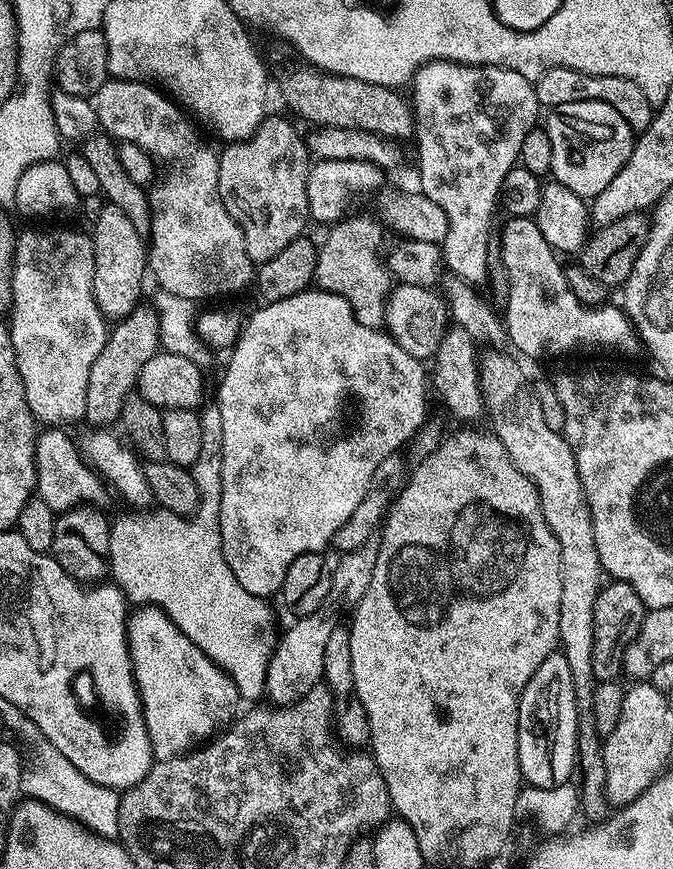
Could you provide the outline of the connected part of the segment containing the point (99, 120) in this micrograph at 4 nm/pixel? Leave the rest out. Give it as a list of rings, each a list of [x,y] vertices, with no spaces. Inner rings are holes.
[[[109,78],[102,90],[95,92],[90,99],[96,111],[96,123],[107,135],[117,141],[125,140],[142,146],[159,161],[173,160],[174,163],[180,164],[180,172],[172,173],[165,180],[163,177],[148,192],[150,243],[146,248],[146,268],[151,279],[153,276],[163,291],[178,294],[178,298],[193,302],[212,300],[215,296],[228,296],[231,292],[242,291],[247,284],[249,287],[254,280],[254,265],[246,250],[242,230],[236,225],[234,218],[230,218],[218,194],[220,162],[217,153],[212,153],[200,141],[199,134],[192,129],[193,121],[163,91],[157,90],[148,82]]]

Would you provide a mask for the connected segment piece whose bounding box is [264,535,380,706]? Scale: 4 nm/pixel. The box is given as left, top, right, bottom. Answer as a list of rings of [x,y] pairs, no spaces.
[[[374,535],[366,538],[366,542],[362,542],[362,546],[358,546],[358,550],[343,553],[339,557],[340,561],[335,561],[332,569],[332,585],[328,591],[328,597],[322,602],[322,606],[318,610],[314,610],[314,614],[293,619],[291,621],[293,624],[285,632],[283,629],[282,635],[276,641],[275,648],[272,649],[272,657],[268,663],[268,673],[264,683],[267,699],[272,699],[269,701],[273,705],[287,706],[298,702],[302,698],[306,698],[306,694],[310,694],[310,690],[314,690],[316,684],[323,681],[326,642],[330,639],[330,634],[334,634],[334,630],[341,623],[340,615],[344,611],[347,613],[349,610],[355,609],[356,605],[362,602],[362,598],[366,594],[366,586],[370,586],[370,578],[374,574],[374,566],[378,562],[379,549],[380,537],[379,535]]]

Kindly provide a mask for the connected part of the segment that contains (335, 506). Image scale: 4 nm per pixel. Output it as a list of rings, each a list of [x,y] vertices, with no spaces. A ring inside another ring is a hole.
[[[305,290],[290,298],[274,300],[263,305],[252,317],[243,323],[239,338],[234,347],[227,353],[228,365],[224,368],[224,377],[220,380],[220,393],[216,396],[215,411],[222,418],[222,498],[220,499],[220,541],[222,554],[226,558],[226,566],[234,570],[234,578],[238,578],[238,586],[242,590],[250,590],[250,594],[272,598],[279,593],[282,582],[286,578],[286,570],[294,558],[307,552],[325,551],[331,545],[334,534],[354,510],[358,510],[358,502],[372,487],[372,475],[386,462],[386,458],[397,455],[400,447],[407,445],[412,437],[424,427],[428,412],[428,388],[424,385],[426,368],[421,361],[406,354],[402,346],[392,341],[387,331],[370,326],[362,326],[350,310],[350,302],[346,298],[338,298],[338,294],[330,294],[319,290]]]

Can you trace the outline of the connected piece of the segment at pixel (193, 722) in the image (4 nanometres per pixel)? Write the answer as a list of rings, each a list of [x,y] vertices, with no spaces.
[[[140,606],[135,611],[126,620],[126,643],[132,678],[138,689],[142,723],[148,733],[148,745],[152,748],[153,757],[156,760],[173,760],[175,756],[185,755],[215,737],[233,719],[232,711],[236,704],[241,703],[240,692],[227,672],[223,672],[219,664],[213,662],[202,649],[194,646],[194,642],[190,642],[190,638],[178,630],[176,623],[162,609]]]

